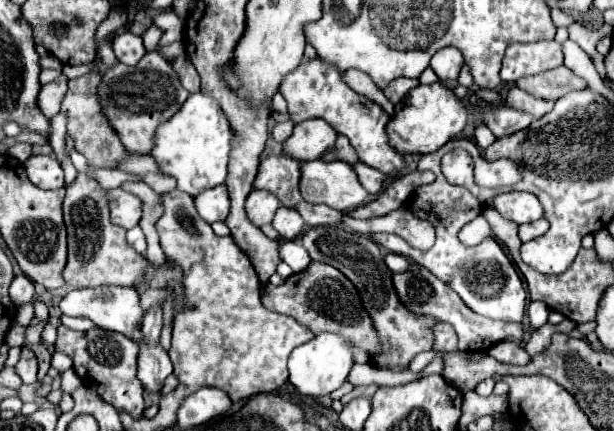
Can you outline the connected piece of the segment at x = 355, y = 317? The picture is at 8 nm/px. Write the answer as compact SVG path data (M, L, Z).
M312 261L306 267L306 271L294 273L280 287L266 283L262 287L262 303L270 311L290 315L302 325L306 323L306 327L310 327L316 335L322 331L342 333L354 343L354 347L364 349L370 355L376 355L384 349L382 337L378 337L378 331L372 323L372 317L364 309L362 299L360 299L356 287L352 285L352 281L348 281L348 277L344 277L338 269L334 269L326 263Z

